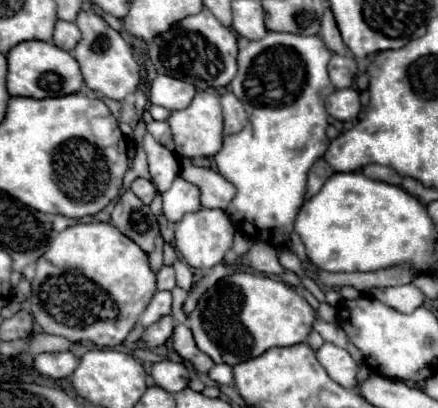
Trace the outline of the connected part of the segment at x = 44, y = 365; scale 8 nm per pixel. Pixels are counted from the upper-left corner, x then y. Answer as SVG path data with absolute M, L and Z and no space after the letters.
M57 352L57 354L37 354L35 368L39 374L61 380L75 372L79 360L73 352Z

